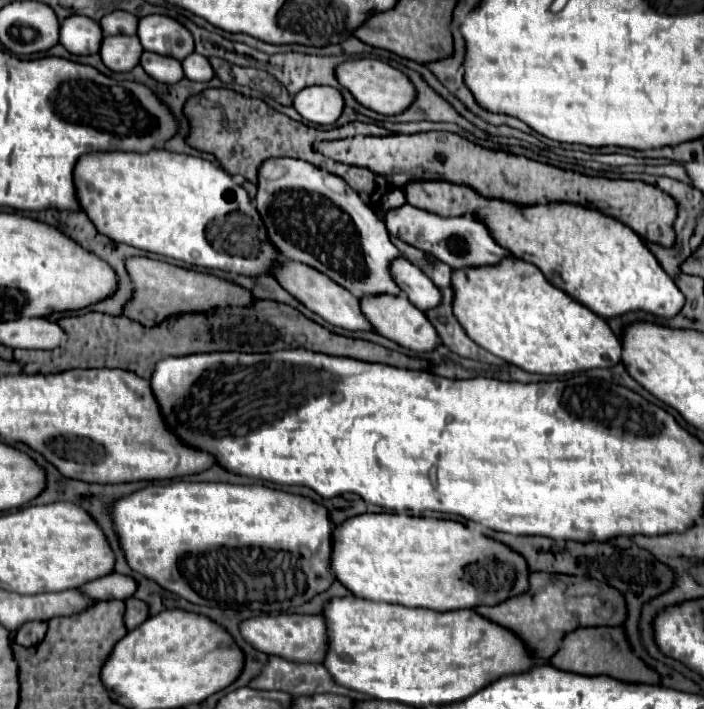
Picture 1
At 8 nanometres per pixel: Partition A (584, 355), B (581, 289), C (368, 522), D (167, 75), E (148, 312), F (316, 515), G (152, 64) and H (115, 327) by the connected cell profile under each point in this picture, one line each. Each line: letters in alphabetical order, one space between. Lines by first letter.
A
B
C
D G
E
F
H

